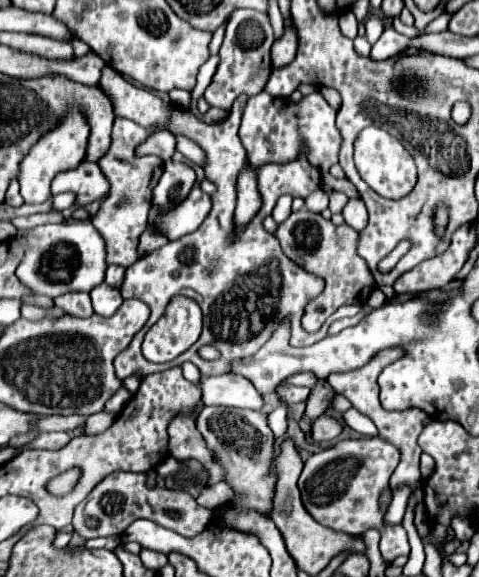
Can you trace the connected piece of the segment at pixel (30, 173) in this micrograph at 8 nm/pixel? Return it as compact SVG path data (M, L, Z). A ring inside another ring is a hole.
M71 109L59 119L59 125L51 129L51 133L45 133L37 145L33 145L27 153L27 157L21 163L19 169L19 185L21 185L21 197L25 203L43 203L47 201L51 181L57 173L75 169L83 159L85 159L85 149L87 149L87 139L89 139L89 125L85 115L79 109Z

